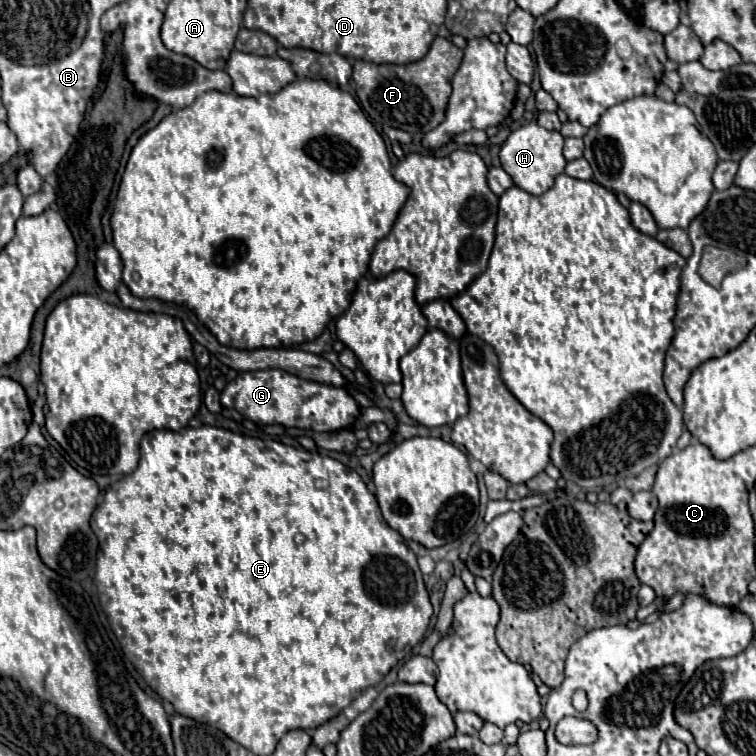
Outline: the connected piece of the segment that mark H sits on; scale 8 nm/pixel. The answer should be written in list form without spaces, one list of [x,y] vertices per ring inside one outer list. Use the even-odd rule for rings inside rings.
[[[530,122],[520,126],[506,138],[498,156],[500,156],[502,168],[518,188],[526,190],[528,194],[540,196],[554,184],[554,178],[564,172],[566,158],[562,156],[562,144],[564,144],[564,138],[560,132],[550,132],[542,128],[538,122]]]

